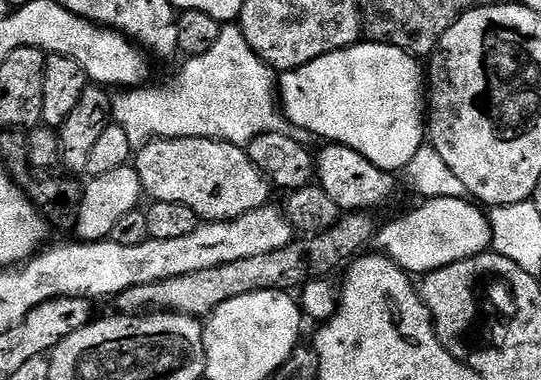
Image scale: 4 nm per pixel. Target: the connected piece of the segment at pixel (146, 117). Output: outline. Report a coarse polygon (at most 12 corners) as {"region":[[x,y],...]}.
{"region":[[222,25],[174,86],[125,88],[112,121],[135,148],[280,134],[278,79]]}

